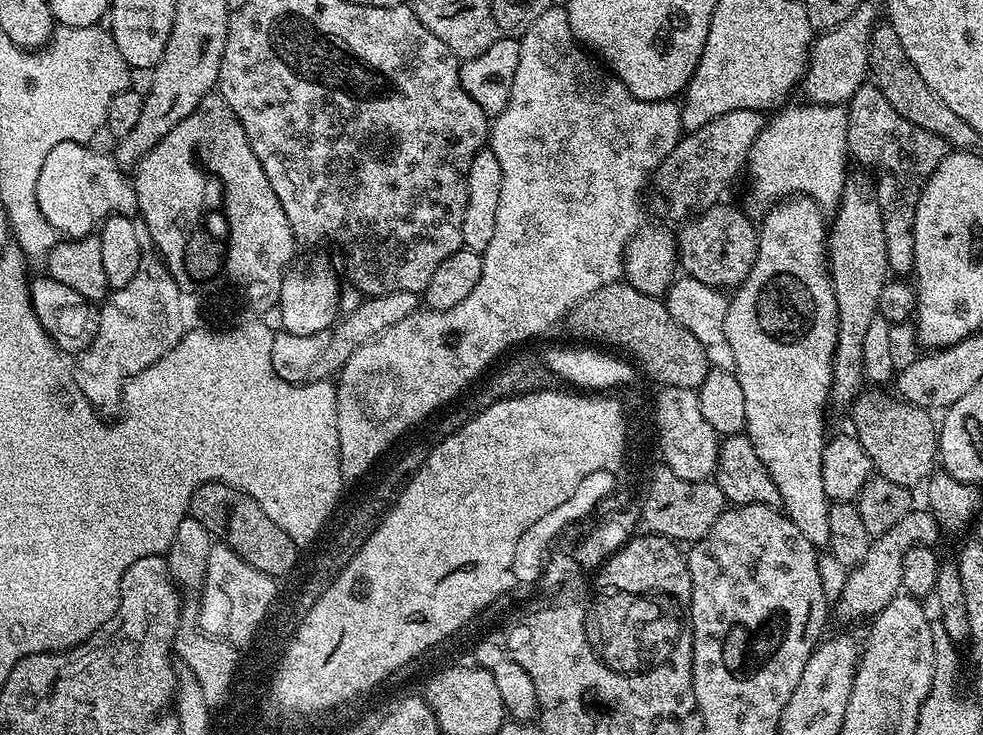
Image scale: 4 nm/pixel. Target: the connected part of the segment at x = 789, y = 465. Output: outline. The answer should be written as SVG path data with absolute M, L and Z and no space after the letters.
M789 196L771 205L763 213L764 221L760 220L758 224L757 258L754 260L749 276L731 293L724 323L726 342L730 342L730 350L734 353L734 371L738 378L738 386L742 386L742 395L746 397L744 432L750 438L754 450L758 453L758 458L762 458L762 466L766 466L770 478L774 478L774 486L778 486L784 515L790 518L790 522L794 522L794 526L798 526L798 530L802 530L806 542L810 542L818 550L827 549L830 542L830 514L828 513L830 501L826 490L822 490L822 450L826 443L824 407L827 409L830 404L828 395L832 389L832 363L838 342L838 302L834 300L834 286L828 274L826 222L822 215L824 214L820 206L816 205L809 196Z

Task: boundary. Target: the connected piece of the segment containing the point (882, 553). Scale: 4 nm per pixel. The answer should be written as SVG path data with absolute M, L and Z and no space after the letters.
M913 510L898 522L886 534L875 537L862 562L851 569L846 578L846 586L842 590L840 599L835 601L834 608L840 611L840 616L844 620L856 620L859 616L875 618L883 608L894 599L901 591L902 585L902 558L906 550L917 546L936 546L939 545L942 529L940 523L933 518L931 511Z

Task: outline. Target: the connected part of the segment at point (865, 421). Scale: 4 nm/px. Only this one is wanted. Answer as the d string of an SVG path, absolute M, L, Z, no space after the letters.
M861 391L856 397L850 415L852 415L852 424L856 427L853 428L854 434L858 442L862 442L862 450L866 450L873 469L879 475L890 478L890 482L898 482L898 486L915 489L916 484L923 485L933 475L938 464L938 424L935 419L932 421L933 413L927 408L914 406L895 394L887 396L884 392L868 391Z

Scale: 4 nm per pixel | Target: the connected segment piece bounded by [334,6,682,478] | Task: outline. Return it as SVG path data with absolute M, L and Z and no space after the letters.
M553 6L546 10L546 14L534 18L534 22L519 37L519 42L518 71L514 73L514 86L510 86L510 102L506 102L506 110L499 112L490 124L490 150L494 158L498 158L498 166L502 166L502 182L498 194L498 218L494 218L494 238L490 238L490 246L486 246L482 254L482 278L478 278L478 286L474 286L474 290L470 290L470 294L466 294L466 298L462 298L458 306L447 308L445 312L417 310L402 322L390 326L375 340L355 350L354 354L346 359L338 373L340 381L337 379L334 384L338 414L338 446L344 448L344 460L341 462L343 475L352 474L354 478L354 474L361 474L362 470L366 470L374 462L372 458L376 456L376 452L380 452L396 433L405 425L412 424L417 417L423 416L445 397L452 396L452 393L468 381L493 353L500 351L507 344L512 344L513 340L540 331L540 328L544 328L549 321L555 320L556 316L564 320L568 311L582 298L594 294L594 290L602 290L602 286L617 283L624 276L624 252L628 248L628 242L645 223L646 212L642 207L642 197L645 195L648 181L652 178L652 171L680 141L682 135L680 104L675 99L643 100L630 94L628 87L619 78L601 67L582 47L570 30L567 7Z

